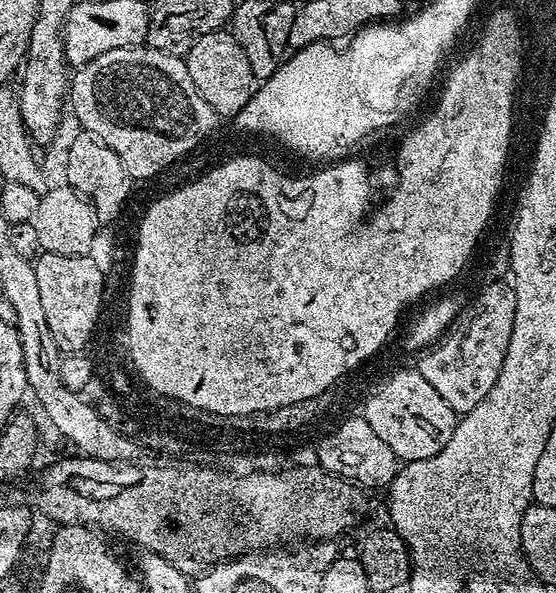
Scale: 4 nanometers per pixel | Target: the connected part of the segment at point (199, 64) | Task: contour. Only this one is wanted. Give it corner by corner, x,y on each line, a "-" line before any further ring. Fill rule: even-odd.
224,29
200,35
192,42
185,56
185,62
189,69
191,84
195,86
195,94
202,97
205,105
209,105
209,109
213,109
216,116
234,117
241,109
245,109
252,91
257,86
257,81
253,77
253,69
249,69
245,49
237,45
230,30

